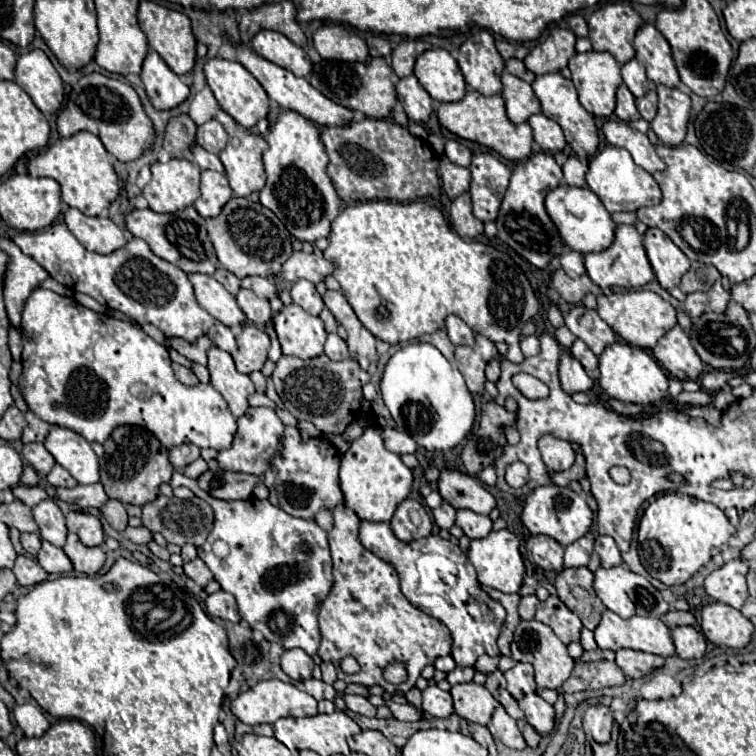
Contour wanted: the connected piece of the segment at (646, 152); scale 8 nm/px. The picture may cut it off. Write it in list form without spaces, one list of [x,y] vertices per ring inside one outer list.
[[[606,119],[602,125],[602,133],[610,145],[624,147],[630,151],[636,165],[646,169],[648,173],[664,169],[664,161],[656,155],[654,145],[648,141],[648,137],[636,129],[632,129],[628,123],[620,123],[616,119]]]

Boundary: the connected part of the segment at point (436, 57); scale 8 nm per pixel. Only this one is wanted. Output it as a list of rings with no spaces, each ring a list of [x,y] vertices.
[[[440,47],[424,51],[416,59],[414,75],[434,101],[460,101],[466,93],[466,81],[456,59]]]

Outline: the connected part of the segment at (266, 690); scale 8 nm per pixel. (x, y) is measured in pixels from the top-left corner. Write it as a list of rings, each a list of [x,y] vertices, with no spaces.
[[[280,679],[258,681],[248,691],[242,691],[230,705],[232,713],[246,725],[260,725],[260,723],[274,723],[280,717],[308,717],[318,713],[318,703],[312,695],[302,691],[292,683],[284,683]]]

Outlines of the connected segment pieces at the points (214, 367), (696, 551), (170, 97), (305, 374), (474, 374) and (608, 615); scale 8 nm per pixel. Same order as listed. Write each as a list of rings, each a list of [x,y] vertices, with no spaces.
[[[210,347],[208,351],[210,385],[226,399],[234,417],[240,417],[248,409],[248,395],[254,393],[254,385],[248,375],[238,373],[230,353]]]
[[[664,493],[650,499],[650,505],[640,519],[638,555],[652,577],[664,585],[682,585],[722,549],[734,531],[728,517],[716,505],[678,493]]]
[[[156,51],[146,55],[140,79],[156,109],[174,109],[190,95],[190,87],[164,63]]]
[[[282,355],[272,373],[272,381],[284,407],[294,417],[314,423],[322,433],[344,433],[344,429],[360,415],[362,385],[368,383],[370,377],[354,359],[330,361],[326,355],[318,355],[304,361]]]
[[[476,335],[474,337],[476,343],[472,347],[456,347],[454,355],[456,355],[456,363],[458,369],[468,385],[468,389],[472,393],[484,393],[484,367],[486,363],[498,355],[496,347],[492,341],[488,341],[484,335]]]
[[[612,611],[602,613],[600,625],[594,629],[594,637],[600,649],[638,649],[660,657],[674,653],[670,629],[658,617],[622,619]]]

